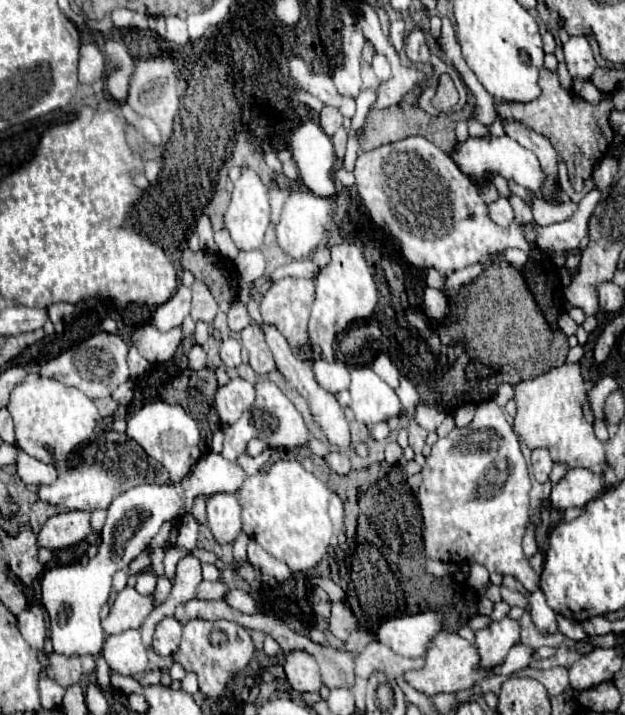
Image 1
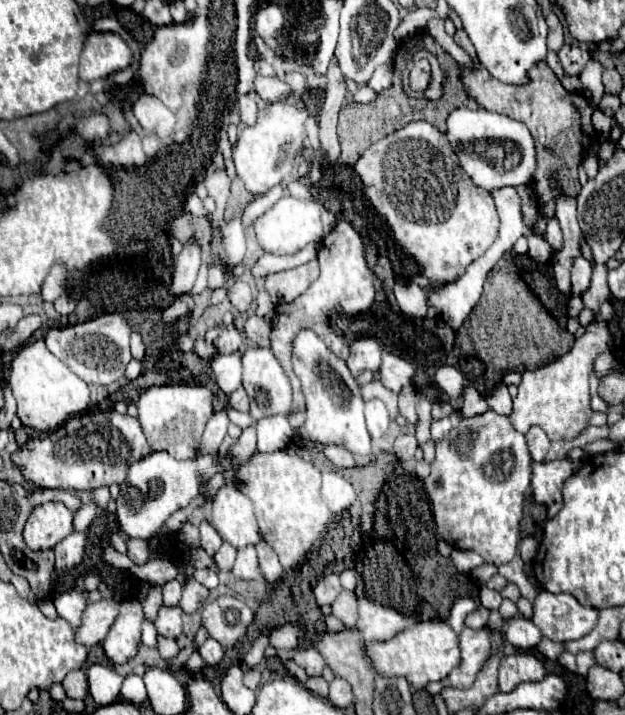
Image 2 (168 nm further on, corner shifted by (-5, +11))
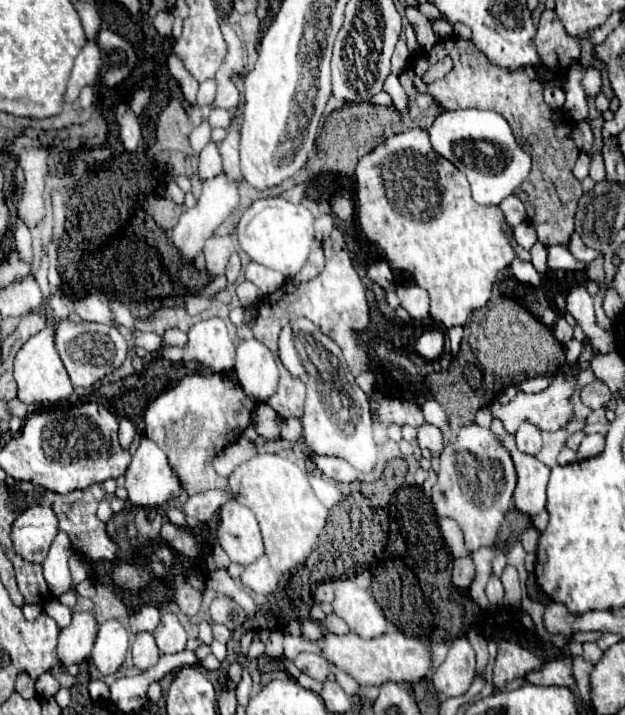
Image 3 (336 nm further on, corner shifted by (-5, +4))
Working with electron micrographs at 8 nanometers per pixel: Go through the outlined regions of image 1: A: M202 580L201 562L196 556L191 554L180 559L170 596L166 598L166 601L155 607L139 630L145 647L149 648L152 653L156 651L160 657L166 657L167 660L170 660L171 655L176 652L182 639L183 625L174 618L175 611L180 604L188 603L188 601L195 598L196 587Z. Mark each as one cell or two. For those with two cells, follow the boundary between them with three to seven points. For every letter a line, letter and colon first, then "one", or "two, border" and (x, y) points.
A: two, border (173, 616), (164, 616), (155, 625), (150, 648)

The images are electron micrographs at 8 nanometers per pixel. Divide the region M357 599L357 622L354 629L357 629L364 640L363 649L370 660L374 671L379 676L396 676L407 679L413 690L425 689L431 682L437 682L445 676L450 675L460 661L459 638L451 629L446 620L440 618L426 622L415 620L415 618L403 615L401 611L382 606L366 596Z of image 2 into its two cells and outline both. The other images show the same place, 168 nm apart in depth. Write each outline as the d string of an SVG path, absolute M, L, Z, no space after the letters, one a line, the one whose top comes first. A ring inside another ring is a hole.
M366 596L357 599L357 629L364 641L386 641L408 628L416 620L401 611L382 606Z
M440 618L426 622L417 620L390 640L364 641L363 649L376 675L406 678L413 690L425 689L431 682L450 675L460 661L458 635Z

